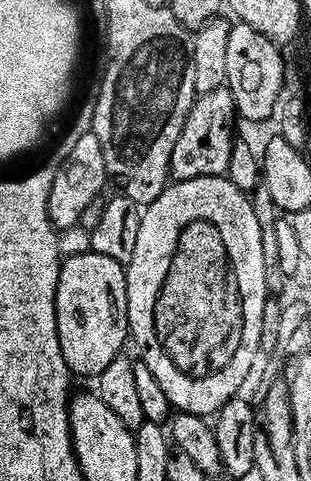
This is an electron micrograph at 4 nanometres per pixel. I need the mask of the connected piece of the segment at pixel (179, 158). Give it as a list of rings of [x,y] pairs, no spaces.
[[[227,87],[199,94],[192,103],[186,123],[178,135],[178,143],[174,143],[174,151],[170,155],[168,171],[171,180],[189,181],[195,177],[219,177],[227,174],[234,144],[232,120],[237,120],[237,117],[236,104]]]

